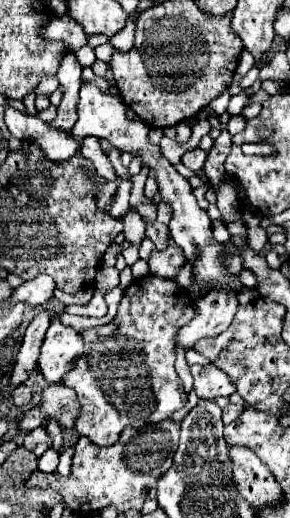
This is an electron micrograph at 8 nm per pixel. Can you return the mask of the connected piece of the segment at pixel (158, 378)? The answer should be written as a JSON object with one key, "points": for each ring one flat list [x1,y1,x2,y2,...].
{"points":[[145,277,145,291,125,291,111,323,83,331,85,353,63,379,77,391,81,419,75,429,95,445,113,445,125,427,145,427,169,419,185,407,187,393,175,373,175,335,195,317,193,301,179,283]]}

